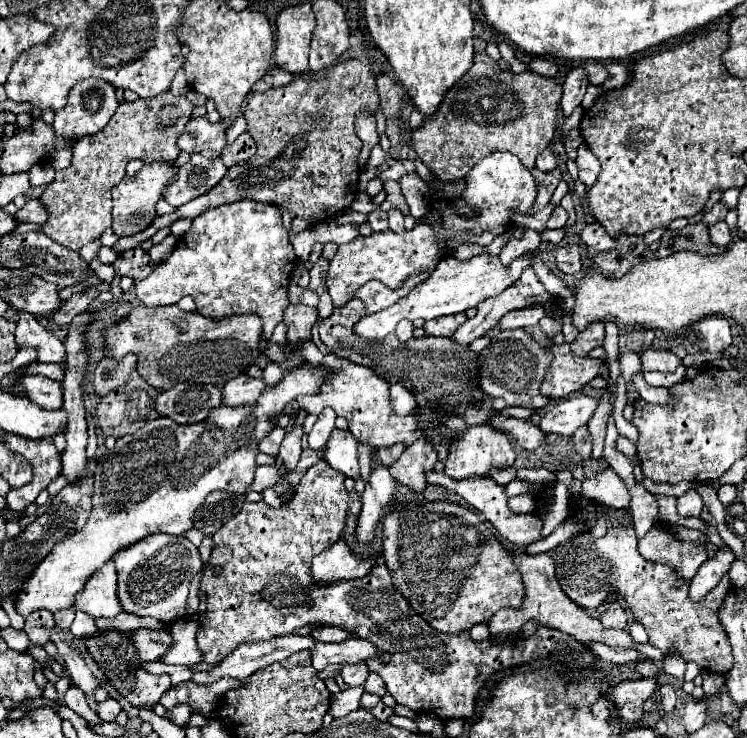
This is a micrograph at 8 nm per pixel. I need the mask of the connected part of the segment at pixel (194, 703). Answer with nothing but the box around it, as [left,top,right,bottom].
[160,677,239,717]

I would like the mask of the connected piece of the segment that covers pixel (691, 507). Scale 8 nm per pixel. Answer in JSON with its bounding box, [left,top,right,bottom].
[677,491,703,517]

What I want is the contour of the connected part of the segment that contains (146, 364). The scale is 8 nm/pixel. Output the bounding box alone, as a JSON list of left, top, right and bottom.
[103,305,261,389]

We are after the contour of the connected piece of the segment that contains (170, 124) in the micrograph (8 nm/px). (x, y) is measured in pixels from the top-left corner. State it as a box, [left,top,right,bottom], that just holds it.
[39,91,193,251]

